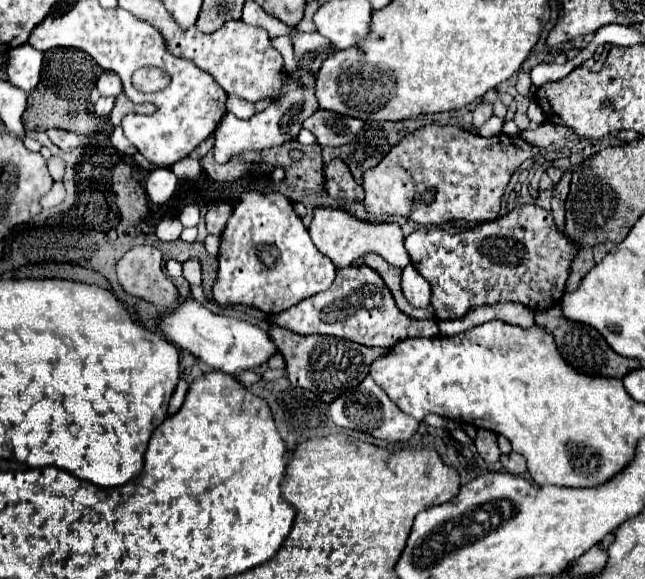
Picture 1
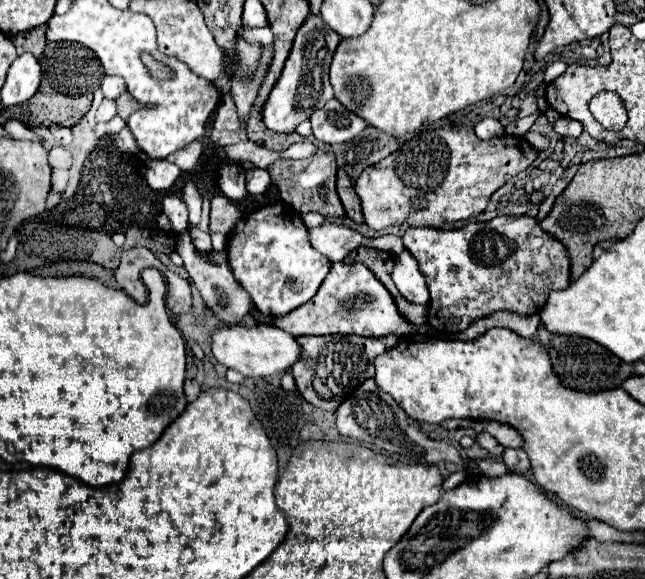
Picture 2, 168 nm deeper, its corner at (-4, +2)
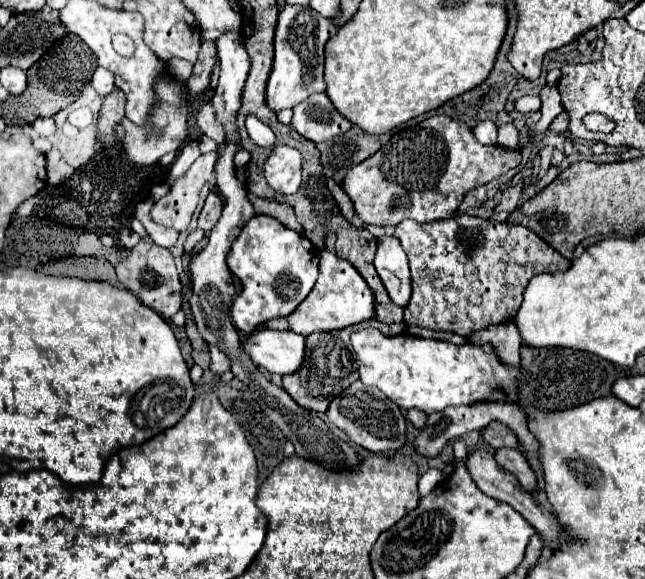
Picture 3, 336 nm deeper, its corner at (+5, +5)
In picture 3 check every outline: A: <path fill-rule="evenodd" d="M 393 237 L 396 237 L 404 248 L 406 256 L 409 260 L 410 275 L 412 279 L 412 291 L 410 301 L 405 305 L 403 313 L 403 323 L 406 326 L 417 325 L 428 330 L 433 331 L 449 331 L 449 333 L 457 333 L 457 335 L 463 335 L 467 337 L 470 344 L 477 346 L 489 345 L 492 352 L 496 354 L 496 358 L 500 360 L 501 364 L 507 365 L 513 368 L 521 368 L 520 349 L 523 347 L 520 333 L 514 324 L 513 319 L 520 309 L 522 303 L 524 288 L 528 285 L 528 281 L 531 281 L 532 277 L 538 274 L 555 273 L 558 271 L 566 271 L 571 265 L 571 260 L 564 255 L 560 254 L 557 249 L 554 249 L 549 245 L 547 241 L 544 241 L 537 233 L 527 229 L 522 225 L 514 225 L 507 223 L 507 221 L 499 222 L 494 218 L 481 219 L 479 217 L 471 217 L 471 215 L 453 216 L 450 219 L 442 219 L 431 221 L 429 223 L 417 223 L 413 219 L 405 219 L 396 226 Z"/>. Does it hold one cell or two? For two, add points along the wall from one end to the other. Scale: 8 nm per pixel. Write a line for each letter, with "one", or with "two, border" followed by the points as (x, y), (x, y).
A: two, border (512, 320), (487, 326), (467, 337)

